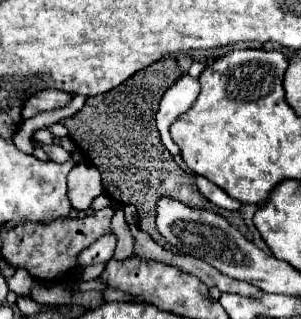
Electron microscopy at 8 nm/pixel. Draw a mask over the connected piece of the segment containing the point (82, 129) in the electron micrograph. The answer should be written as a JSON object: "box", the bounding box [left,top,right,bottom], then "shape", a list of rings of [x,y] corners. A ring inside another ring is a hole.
{"box":[61,58,247,240],"shape":[[[163,58],[143,68],[141,72],[135,72],[129,80],[125,80],[125,84],[119,84],[117,88],[101,96],[87,98],[81,112],[61,120],[61,124],[67,126],[71,140],[81,148],[85,158],[91,164],[97,164],[97,168],[101,170],[105,192],[117,202],[133,204],[141,216],[139,228],[155,240],[155,204],[163,196],[177,198],[191,208],[213,210],[227,218],[237,230],[247,232],[239,212],[227,212],[223,208],[217,208],[215,204],[205,200],[205,196],[201,196],[193,176],[189,176],[175,164],[173,156],[169,156],[169,150],[159,140],[159,132],[155,126],[159,100],[165,94],[165,90],[177,82],[179,76],[181,70],[175,58]]]}

